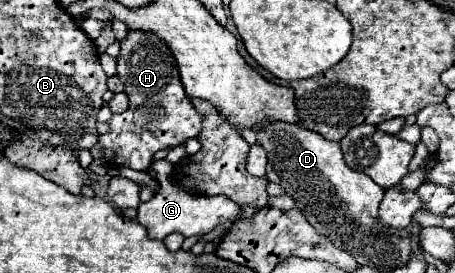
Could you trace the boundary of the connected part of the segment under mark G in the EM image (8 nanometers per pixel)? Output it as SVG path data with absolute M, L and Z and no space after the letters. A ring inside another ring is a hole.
M165 159L158 160L152 164L152 169L156 172L160 189L154 193L154 197L146 203L138 205L138 221L148 229L150 237L154 239L164 239L166 235L178 231L184 237L190 235L202 235L202 233L210 233L214 231L220 223L232 221L236 217L236 213L242 209L240 219L250 219L254 213L258 213L256 207L248 207L248 205L238 205L234 201L230 201L228 197L216 195L216 197L206 197L206 195L190 195L186 191L182 191L180 187L176 187L172 183L172 173L174 165Z

